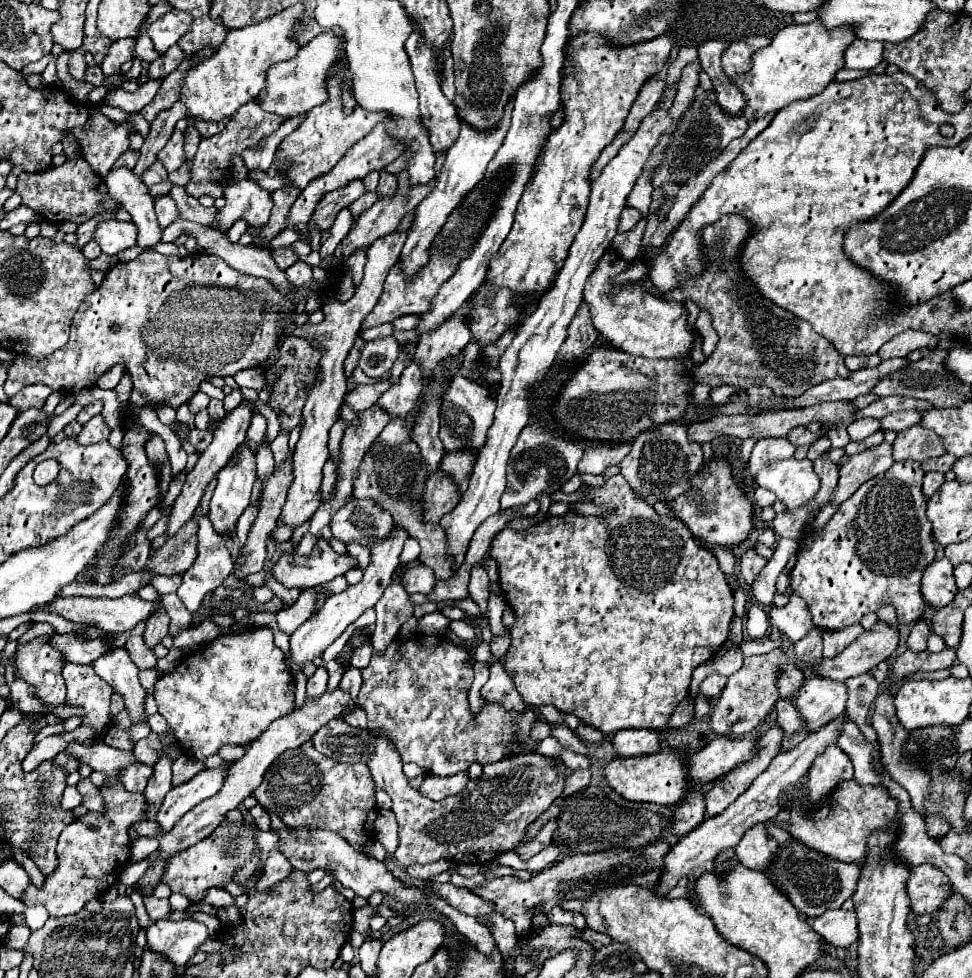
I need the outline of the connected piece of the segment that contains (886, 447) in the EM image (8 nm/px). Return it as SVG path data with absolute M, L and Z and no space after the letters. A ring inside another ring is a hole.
M882 441L880 445L866 449L858 455L852 455L850 461L846 465L842 465L840 469L840 481L832 493L832 501L834 503L844 503L846 499L850 499L856 489L866 483L868 479L884 473L890 465L894 463L892 459L892 445Z

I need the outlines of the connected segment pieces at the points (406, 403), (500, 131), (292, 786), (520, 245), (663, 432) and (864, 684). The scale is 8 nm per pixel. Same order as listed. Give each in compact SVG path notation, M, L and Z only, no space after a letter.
M410 363L402 377L400 377L400 383L390 387L374 405L380 405L380 409L384 409L392 419L398 419L398 417L408 417L408 413L414 409L418 397L420 397L420 391L422 391L422 369L418 369L418 365Z
M512 101L506 105L506 111L504 111L504 117L502 117L502 123L498 129L490 131L490 133L482 133L482 131L476 131L472 129L470 125L462 123L462 131L460 131L460 137L456 141L456 145L452 145L446 153L446 161L438 173L438 179L436 179L436 187L432 189L432 193L416 207L416 219L414 219L414 225L412 225L412 231L408 233L408 239L404 243L404 249L400 253L400 263L402 263L402 269L404 269L404 277L412 279L416 277L416 273L428 263L428 257L430 257L430 245L436 237L436 233L440 233L440 229L444 227L444 221L448 219L448 213L452 213L456 209L456 205L460 205L462 197L466 197L484 177L486 173L486 167L488 163L492 161L492 157L496 155L498 147L502 145L504 141L504 135L510 127L510 113L512 113Z
M312 741L280 755L264 775L262 785L254 791L258 803L276 813L286 827L320 827L344 837L356 851L372 839L374 819L378 813L374 781L366 765L336 763L312 747Z
M578 33L568 39L560 87L564 125L548 135L534 163L532 177L524 187L514 225L500 253L496 253L492 265L488 265L484 285L472 295L476 297L476 309L472 309L472 317L468 317L472 341L480 341L480 345L496 341L496 337L504 333L504 327L512 329L512 325L520 321L520 313L524 311L522 301L528 299L528 295L542 295L552 287L560 265L564 265L564 257L568 257L574 235L584 221L590 197L590 167L622 129L640 87L664 67L670 49L672 41L664 35L630 47L610 45L606 37L598 33Z
M664 423L656 429L646 429L634 439L632 451L620 461L620 469L634 493L656 505L658 501L672 501L682 495L702 463L702 449L694 441L688 441L688 427L682 423Z
M864 673L844 681L844 685L848 689L848 705L846 705L848 717L860 727L860 731L864 733L864 737L868 737L868 741L872 741L872 745L878 745L876 731L866 723L868 707L878 695L878 683L874 681L872 675Z

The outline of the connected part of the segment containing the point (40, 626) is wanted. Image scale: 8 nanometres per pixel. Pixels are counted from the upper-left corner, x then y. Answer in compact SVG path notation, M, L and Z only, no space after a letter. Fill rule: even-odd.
M45 622L35 623L34 626L29 631L27 631L18 639L18 645L27 643L28 641L34 639L37 636L46 633L54 633L54 632L55 629L49 623L45 623Z

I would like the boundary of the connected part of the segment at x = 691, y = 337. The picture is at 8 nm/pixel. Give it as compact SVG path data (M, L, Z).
M606 251L598 261L596 269L588 277L584 289L584 301L590 307L592 323L616 349L622 349L630 355L646 359L678 359L684 361L690 357L698 329L688 325L688 311L684 305L658 299L648 295L644 283L626 283L620 287L610 287L610 279L622 271L630 269L630 263L620 261L614 253Z

